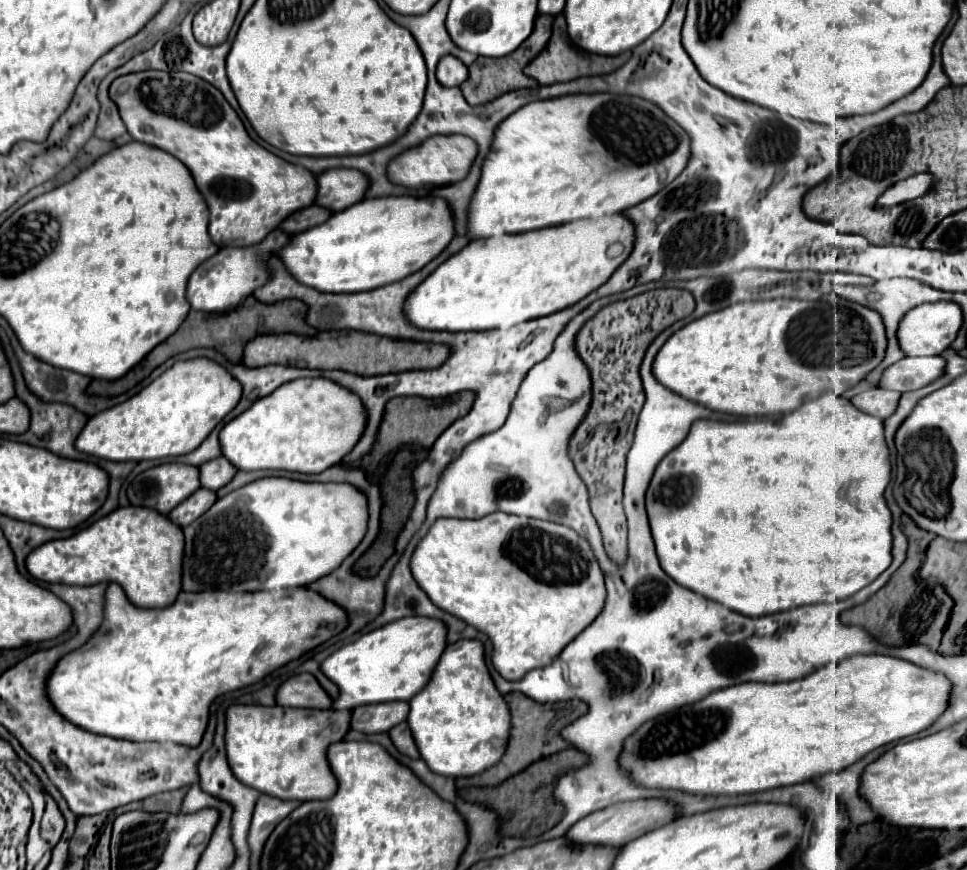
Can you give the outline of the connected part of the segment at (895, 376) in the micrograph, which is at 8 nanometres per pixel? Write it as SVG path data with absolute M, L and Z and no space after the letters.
M940 355L923 357L903 357L901 361L889 365L881 379L879 387L893 389L899 393L921 389L943 375L945 359Z

